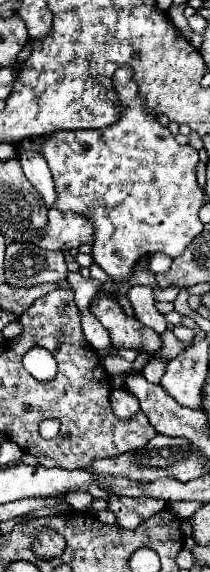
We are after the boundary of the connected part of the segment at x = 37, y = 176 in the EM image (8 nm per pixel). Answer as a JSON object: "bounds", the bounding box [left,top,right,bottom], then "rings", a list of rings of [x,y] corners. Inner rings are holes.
{"bounds":[19,150,55,208],"rings":[[[21,150],[19,162],[21,162],[23,172],[29,178],[29,182],[41,192],[47,208],[53,208],[55,190],[53,190],[53,178],[51,178],[51,172],[49,172],[45,158],[39,156],[39,152],[33,152],[33,150]]]}

